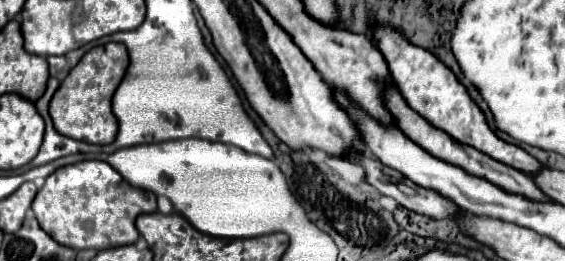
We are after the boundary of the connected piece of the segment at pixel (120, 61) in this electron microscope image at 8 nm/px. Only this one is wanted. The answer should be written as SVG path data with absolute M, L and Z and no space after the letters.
M107 43L105 47L99 45L87 51L81 57L81 61L69 71L69 75L61 81L59 89L51 99L49 115L53 119L55 129L61 135L77 141L97 145L111 143L117 135L117 119L111 113L111 97L119 87L127 65L129 65L127 49L121 43Z

